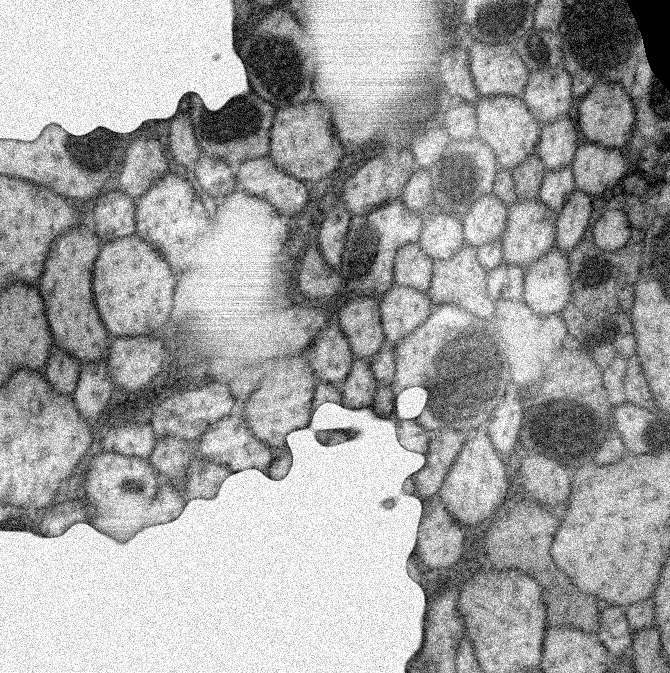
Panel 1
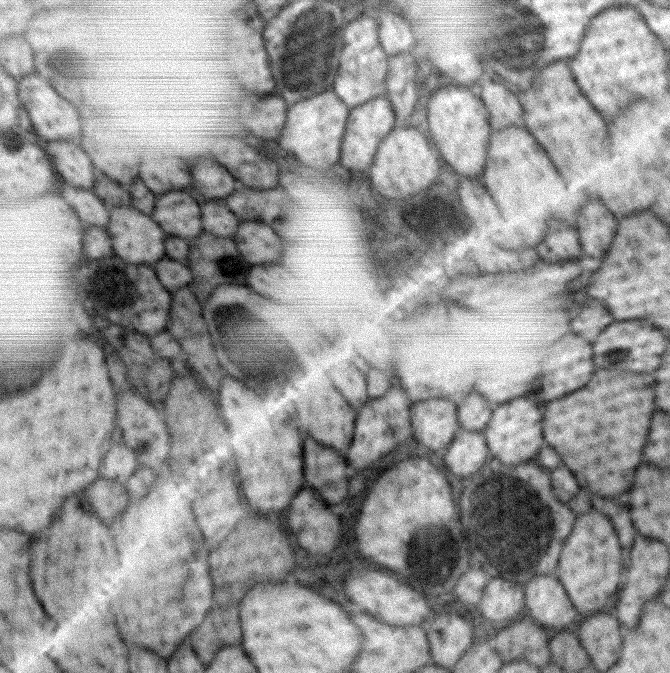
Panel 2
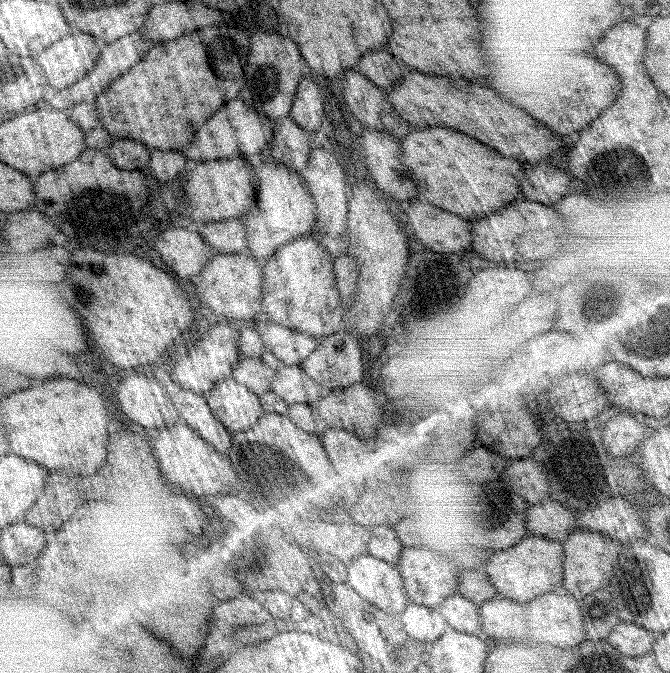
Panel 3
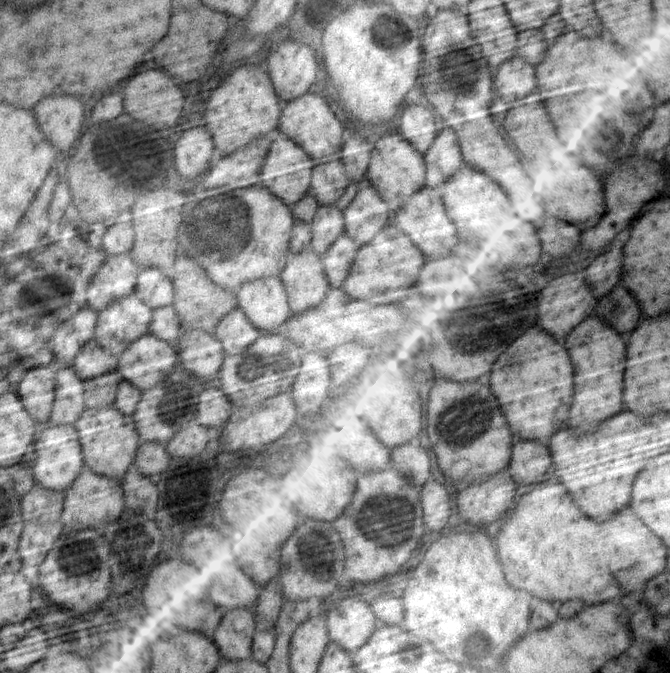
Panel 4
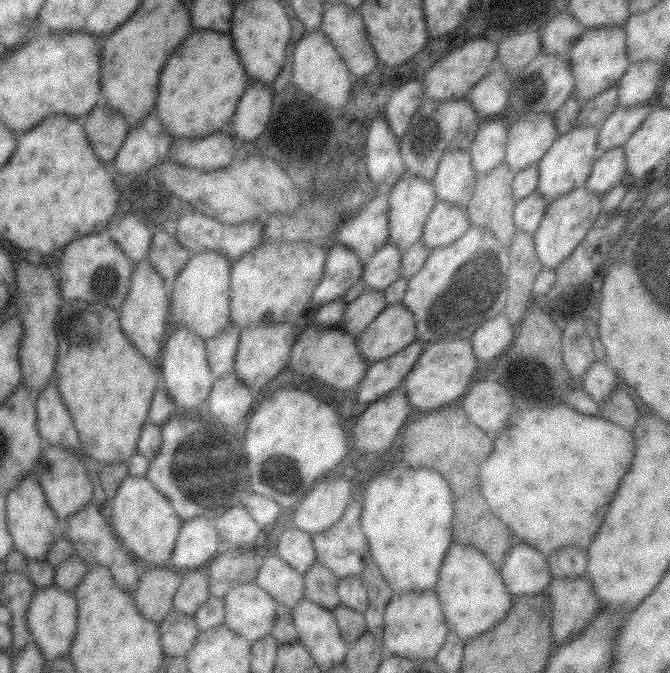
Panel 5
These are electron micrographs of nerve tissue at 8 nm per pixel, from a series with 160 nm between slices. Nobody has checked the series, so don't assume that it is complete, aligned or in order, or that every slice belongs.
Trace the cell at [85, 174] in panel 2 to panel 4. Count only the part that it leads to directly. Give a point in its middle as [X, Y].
[70, 402]

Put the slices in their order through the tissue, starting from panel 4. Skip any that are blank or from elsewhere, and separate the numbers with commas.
4, 1, 3, 5, 2

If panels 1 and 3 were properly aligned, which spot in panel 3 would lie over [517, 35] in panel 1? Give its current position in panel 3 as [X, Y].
[609, 595]

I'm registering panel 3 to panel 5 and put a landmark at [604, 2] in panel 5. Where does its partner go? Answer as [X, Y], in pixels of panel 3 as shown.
[596, 566]

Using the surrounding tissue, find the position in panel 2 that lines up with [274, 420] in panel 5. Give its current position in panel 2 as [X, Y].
[424, 496]

